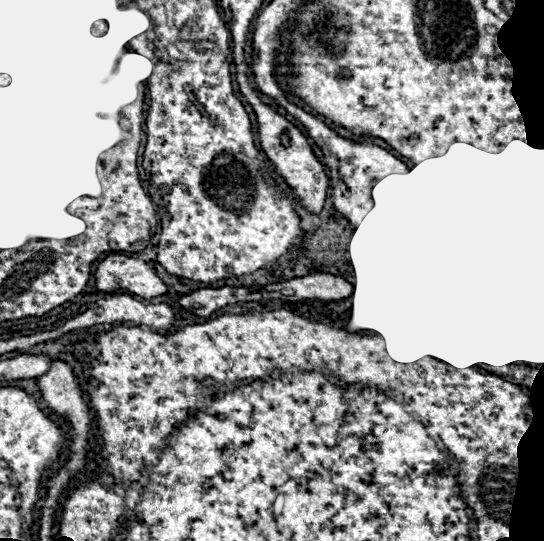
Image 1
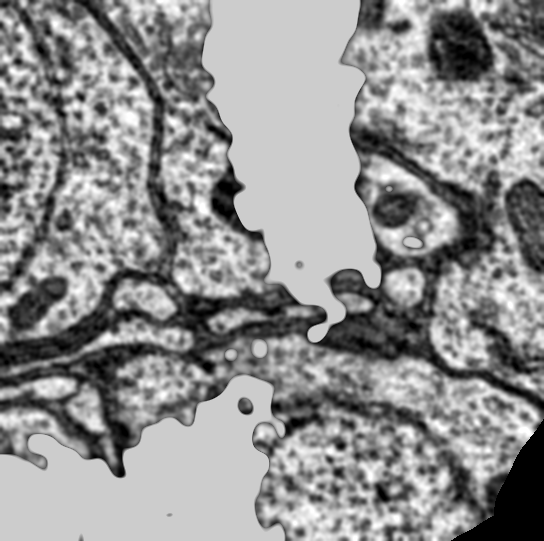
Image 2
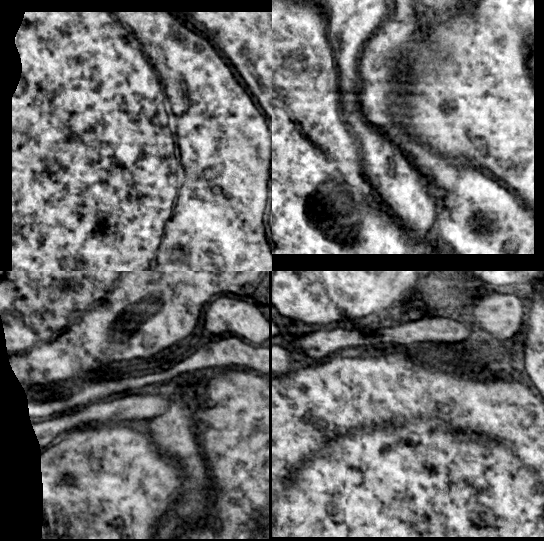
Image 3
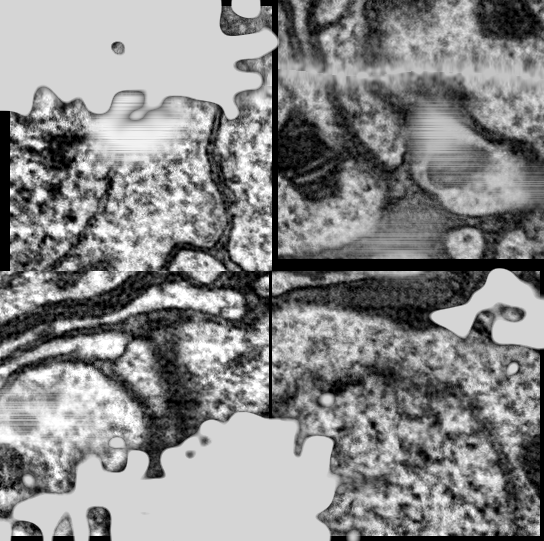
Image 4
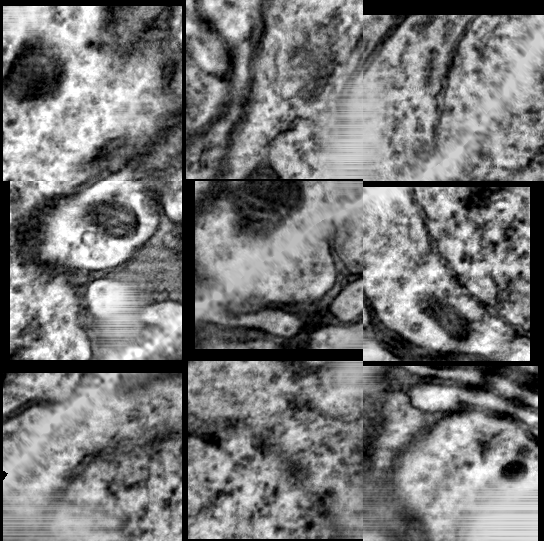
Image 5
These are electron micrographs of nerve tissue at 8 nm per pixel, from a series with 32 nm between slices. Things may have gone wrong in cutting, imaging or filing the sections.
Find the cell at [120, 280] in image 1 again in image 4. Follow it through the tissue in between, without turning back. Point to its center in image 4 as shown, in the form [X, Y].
[189, 267]

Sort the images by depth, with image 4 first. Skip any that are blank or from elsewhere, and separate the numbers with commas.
4, 5, 2, 3, 1

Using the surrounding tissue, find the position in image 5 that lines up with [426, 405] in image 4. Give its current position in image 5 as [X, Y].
[119, 474]

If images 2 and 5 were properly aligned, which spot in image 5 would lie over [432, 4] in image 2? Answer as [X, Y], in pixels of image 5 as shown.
[62, 24]

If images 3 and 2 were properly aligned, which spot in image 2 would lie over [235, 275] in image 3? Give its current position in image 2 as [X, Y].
[138, 254]

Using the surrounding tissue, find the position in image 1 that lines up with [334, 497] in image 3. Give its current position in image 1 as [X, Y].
[223, 455]

